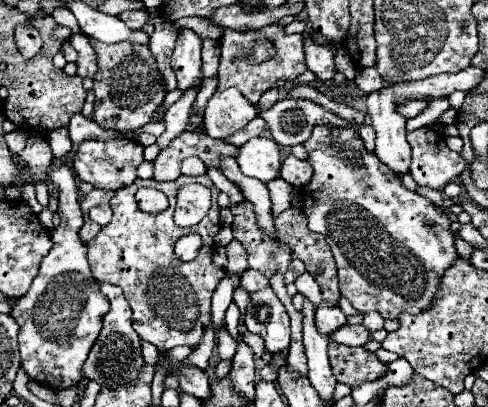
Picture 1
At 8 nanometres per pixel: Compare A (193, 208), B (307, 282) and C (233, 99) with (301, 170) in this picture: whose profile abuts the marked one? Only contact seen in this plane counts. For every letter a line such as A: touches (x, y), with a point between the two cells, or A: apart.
A: apart
B: apart
C: apart

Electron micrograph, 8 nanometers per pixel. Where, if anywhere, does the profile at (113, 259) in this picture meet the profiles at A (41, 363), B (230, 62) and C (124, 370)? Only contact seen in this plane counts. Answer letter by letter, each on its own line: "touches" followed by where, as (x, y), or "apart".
A: touches (89, 264)
B: apart
C: touches (128, 304)

